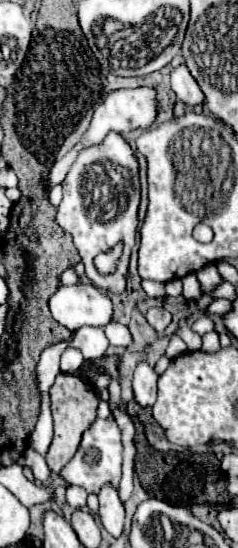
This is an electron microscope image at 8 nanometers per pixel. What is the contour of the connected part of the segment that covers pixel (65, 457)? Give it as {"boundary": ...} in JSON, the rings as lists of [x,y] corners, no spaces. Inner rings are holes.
{"boundary":[[[60,373],[56,377],[56,383],[52,385],[52,415],[54,415],[54,439],[46,453],[46,463],[52,473],[58,473],[76,453],[80,445],[82,433],[96,421],[96,409],[98,409],[98,395],[92,385],[84,383],[76,375]]]}

